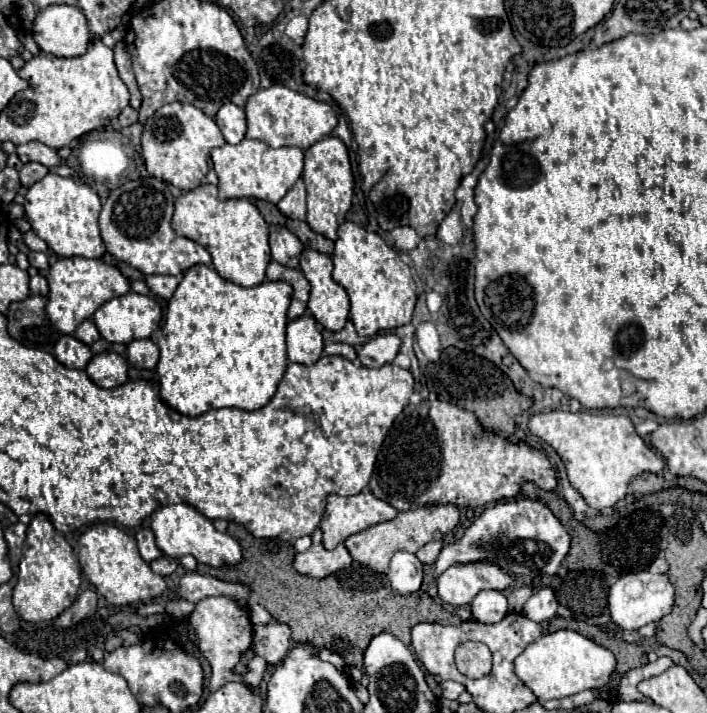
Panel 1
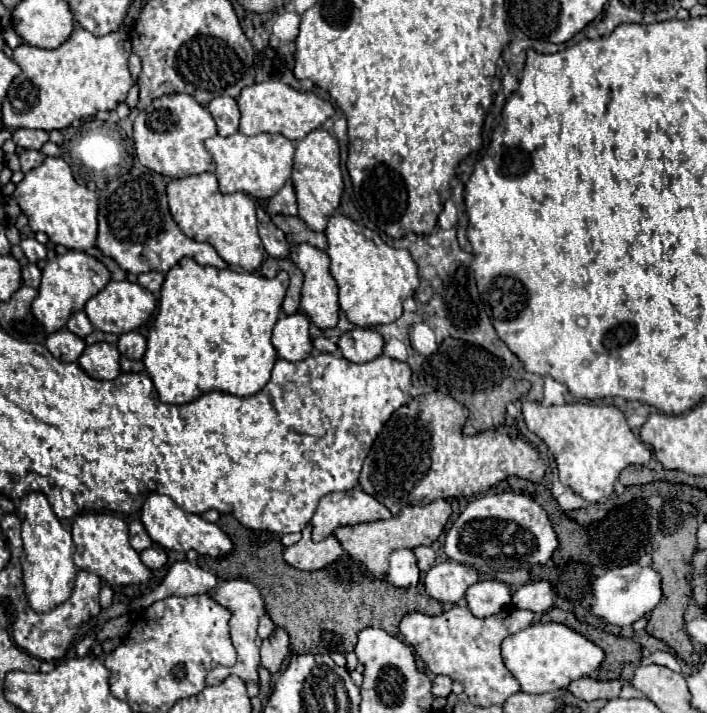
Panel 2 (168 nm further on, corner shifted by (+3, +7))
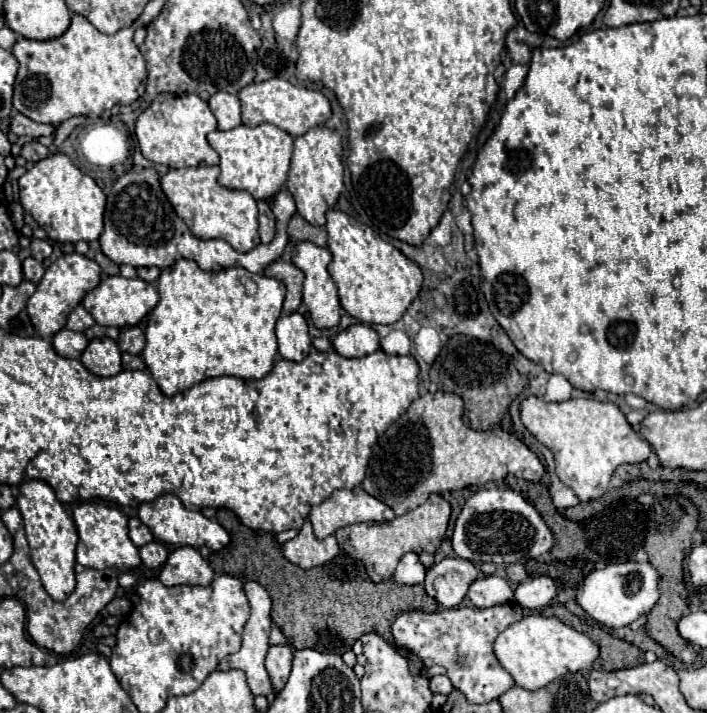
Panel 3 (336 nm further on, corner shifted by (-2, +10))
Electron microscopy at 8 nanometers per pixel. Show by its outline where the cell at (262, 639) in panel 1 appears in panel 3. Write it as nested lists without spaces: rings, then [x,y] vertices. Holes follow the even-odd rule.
[[[270,645],[268,655],[266,655],[266,671],[272,679],[274,691],[280,691],[290,675],[290,665],[292,665],[292,653],[294,649],[286,645]]]

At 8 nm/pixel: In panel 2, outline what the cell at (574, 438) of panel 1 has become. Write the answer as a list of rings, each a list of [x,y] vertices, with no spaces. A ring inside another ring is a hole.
[[[525,400],[523,402],[523,418],[525,418],[527,428],[533,434],[537,434],[547,444],[549,452],[555,456],[559,480],[565,486],[569,486],[575,494],[579,494],[581,498],[585,498],[589,502],[607,500],[613,494],[613,486],[617,482],[617,476],[625,466],[631,466],[631,464],[645,466],[651,460],[649,448],[631,432],[623,412],[615,406],[603,406],[603,404],[595,406],[595,404],[583,404],[583,402],[563,404],[563,406],[543,406],[541,402],[527,402]]]

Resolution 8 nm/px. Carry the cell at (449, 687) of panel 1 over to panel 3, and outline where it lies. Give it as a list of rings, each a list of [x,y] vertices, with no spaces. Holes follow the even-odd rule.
[[[436,675],[436,677],[430,677],[430,689],[434,693],[442,693],[442,695],[450,695],[452,693],[452,683],[446,675]]]

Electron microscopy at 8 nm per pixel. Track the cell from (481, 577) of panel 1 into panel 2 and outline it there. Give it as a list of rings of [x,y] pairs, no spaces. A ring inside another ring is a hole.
[[[441,562],[435,564],[425,574],[425,592],[441,602],[441,604],[457,604],[465,590],[479,580],[479,574],[475,568],[459,564],[459,562]]]

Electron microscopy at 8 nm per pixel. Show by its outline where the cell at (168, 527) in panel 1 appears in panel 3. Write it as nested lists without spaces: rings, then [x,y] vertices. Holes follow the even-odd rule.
[[[160,495],[150,503],[142,503],[140,511],[138,511],[140,521],[144,521],[144,525],[148,525],[148,529],[152,529],[152,535],[166,543],[166,545],[192,545],[192,547],[208,547],[212,551],[220,551],[222,547],[226,547],[230,543],[230,535],[226,533],[226,529],[214,521],[204,517],[200,511],[190,511],[182,505],[182,501],[176,495]]]

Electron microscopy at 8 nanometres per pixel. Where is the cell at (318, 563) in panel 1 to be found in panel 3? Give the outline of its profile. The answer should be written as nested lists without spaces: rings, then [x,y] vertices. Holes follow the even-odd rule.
[[[306,519],[298,537],[282,545],[282,553],[290,563],[302,569],[312,569],[312,567],[332,561],[340,553],[340,547],[334,535],[322,541],[316,539],[312,533],[312,523]]]

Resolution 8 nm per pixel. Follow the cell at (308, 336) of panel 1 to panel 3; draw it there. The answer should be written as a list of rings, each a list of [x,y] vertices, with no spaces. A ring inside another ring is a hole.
[[[300,313],[282,315],[276,323],[276,337],[278,353],[288,361],[302,361],[312,349],[308,323]]]

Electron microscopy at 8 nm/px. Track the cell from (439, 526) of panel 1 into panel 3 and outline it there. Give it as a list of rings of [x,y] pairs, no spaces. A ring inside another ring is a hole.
[[[430,495],[426,503],[412,509],[410,513],[396,517],[394,521],[386,523],[354,523],[346,525],[336,531],[336,539],[340,543],[340,549],[348,555],[360,559],[366,567],[366,573],[372,581],[386,581],[394,575],[398,559],[408,553],[436,553],[436,549],[442,543],[450,520],[450,503],[440,495]]]

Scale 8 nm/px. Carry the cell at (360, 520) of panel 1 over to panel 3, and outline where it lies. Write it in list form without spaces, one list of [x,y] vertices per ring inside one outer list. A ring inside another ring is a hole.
[[[360,485],[354,489],[338,489],[330,497],[326,497],[320,505],[312,507],[310,523],[314,527],[314,535],[324,539],[336,529],[360,521],[392,521],[396,515],[394,511],[384,505],[382,501],[368,495]]]

